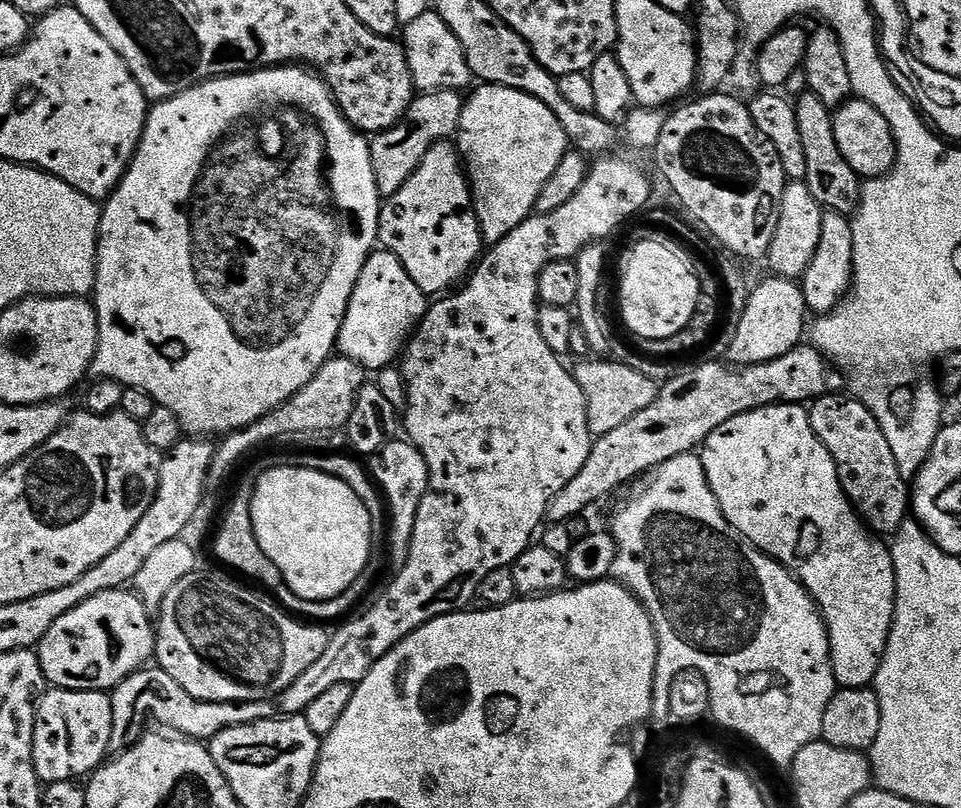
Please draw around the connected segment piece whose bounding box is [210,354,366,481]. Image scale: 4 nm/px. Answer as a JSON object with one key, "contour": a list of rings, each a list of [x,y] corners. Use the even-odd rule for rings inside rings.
{"contour":[[[339,354],[333,355],[318,370],[318,374],[294,398],[266,414],[256,424],[241,428],[238,432],[225,435],[219,441],[212,458],[211,479],[224,480],[232,472],[232,467],[251,448],[259,446],[263,440],[276,440],[279,436],[308,436],[311,432],[336,432],[347,429],[350,414],[354,414],[354,402],[366,383],[366,369],[358,362]]]}

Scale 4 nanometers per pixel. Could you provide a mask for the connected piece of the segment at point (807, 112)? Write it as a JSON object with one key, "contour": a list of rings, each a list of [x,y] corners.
{"contour":[[[807,91],[803,96],[795,97],[794,107],[798,120],[798,131],[802,137],[802,147],[806,153],[806,178],[804,184],[814,194],[821,208],[829,212],[837,212],[851,217],[860,207],[862,177],[842,158],[842,150],[838,150],[838,142],[834,139],[834,112],[812,92]]]}

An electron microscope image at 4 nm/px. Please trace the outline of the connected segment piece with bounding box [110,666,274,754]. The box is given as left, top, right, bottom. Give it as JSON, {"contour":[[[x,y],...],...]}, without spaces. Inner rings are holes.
{"contour":[[[145,666],[132,676],[111,689],[112,713],[114,714],[114,726],[110,734],[110,749],[113,753],[125,752],[127,748],[133,748],[140,741],[140,737],[146,731],[144,723],[147,720],[157,720],[165,724],[165,729],[179,734],[181,737],[211,742],[222,730],[230,730],[234,726],[246,726],[254,722],[273,719],[272,704],[266,700],[258,702],[206,702],[186,694],[170,674],[166,674],[159,666]]]}

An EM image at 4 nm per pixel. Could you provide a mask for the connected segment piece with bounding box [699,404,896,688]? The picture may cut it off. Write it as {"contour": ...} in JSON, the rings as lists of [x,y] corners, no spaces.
{"contour":[[[775,404],[738,414],[726,422],[722,422],[722,426],[718,426],[718,430],[714,430],[704,439],[699,458],[706,470],[710,490],[714,494],[714,498],[718,498],[718,506],[722,510],[726,522],[730,522],[732,529],[741,538],[747,540],[752,547],[757,548],[759,552],[766,553],[769,558],[779,562],[787,572],[792,573],[800,581],[801,586],[812,595],[815,604],[820,607],[820,617],[824,619],[824,625],[828,631],[830,658],[837,685],[840,688],[869,687],[875,681],[880,669],[880,663],[890,638],[892,619],[896,613],[896,571],[889,545],[883,539],[873,535],[868,525],[861,520],[860,515],[852,507],[852,503],[848,501],[848,495],[842,490],[838,470],[834,466],[834,458],[830,454],[830,450],[826,450],[826,446],[822,446],[818,434],[814,434],[814,426],[810,426],[808,408],[803,404]]]}

